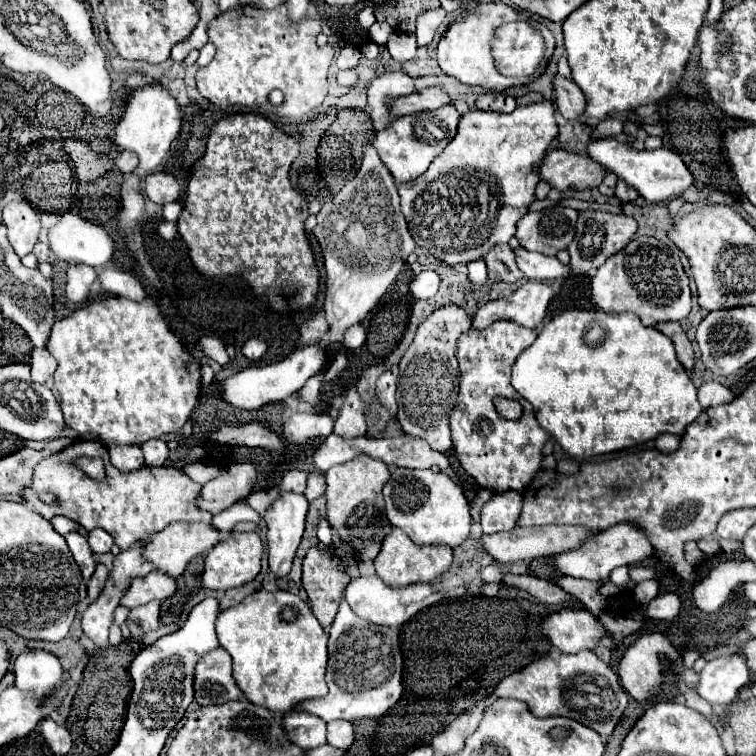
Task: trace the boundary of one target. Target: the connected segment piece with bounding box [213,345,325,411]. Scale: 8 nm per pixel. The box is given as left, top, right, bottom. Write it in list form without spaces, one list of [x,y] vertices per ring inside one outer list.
[[[299,347],[295,349],[295,353],[291,353],[289,357],[285,357],[279,363],[271,363],[271,365],[263,365],[263,367],[247,367],[227,379],[217,379],[213,377],[213,383],[217,385],[219,397],[241,411],[257,411],[269,403],[277,403],[287,399],[289,395],[297,393],[305,381],[309,377],[313,377],[321,367],[325,365],[325,353],[321,347]]]

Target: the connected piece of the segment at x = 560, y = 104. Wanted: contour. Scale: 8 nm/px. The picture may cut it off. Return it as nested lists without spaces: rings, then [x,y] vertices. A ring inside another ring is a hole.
[[[557,75],[555,77],[555,105],[565,119],[577,119],[585,111],[587,101],[581,89],[573,81]]]

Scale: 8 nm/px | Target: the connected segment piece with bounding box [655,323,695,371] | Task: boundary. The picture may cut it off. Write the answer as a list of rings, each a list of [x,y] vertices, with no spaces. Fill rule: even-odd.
[[[657,323],[655,329],[661,331],[663,335],[667,335],[667,337],[673,341],[677,359],[683,363],[683,367],[685,367],[687,371],[693,371],[693,367],[695,367],[693,347],[691,347],[691,341],[689,341],[687,333],[681,329],[681,325],[679,325],[679,323]]]

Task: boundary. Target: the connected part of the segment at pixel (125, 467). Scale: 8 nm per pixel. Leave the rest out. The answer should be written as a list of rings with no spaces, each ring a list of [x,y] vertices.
[[[137,445],[109,447],[109,455],[111,455],[111,463],[121,471],[133,471],[133,469],[141,469],[145,465],[145,461],[141,457],[141,449]]]

